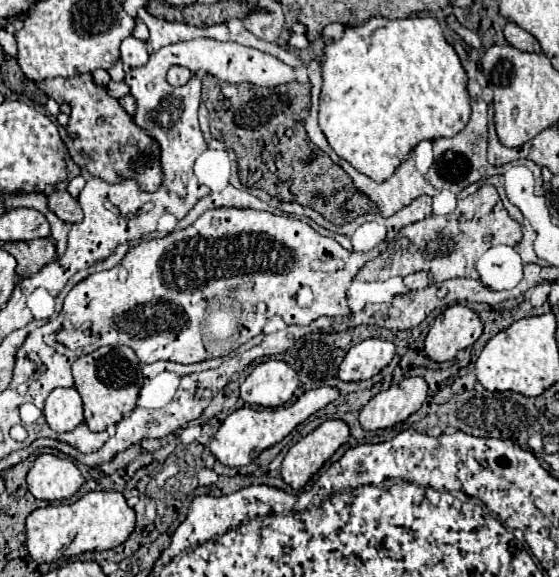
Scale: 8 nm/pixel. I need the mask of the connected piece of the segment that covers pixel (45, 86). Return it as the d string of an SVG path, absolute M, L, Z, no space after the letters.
M90 73L68 79L42 79L38 81L38 87L54 101L64 101L72 107L66 127L66 147L78 167L108 183L118 183L118 179L136 179L144 191L158 189L158 183L162 183L158 145L138 125L134 125L132 117L106 93L102 85L94 83Z

